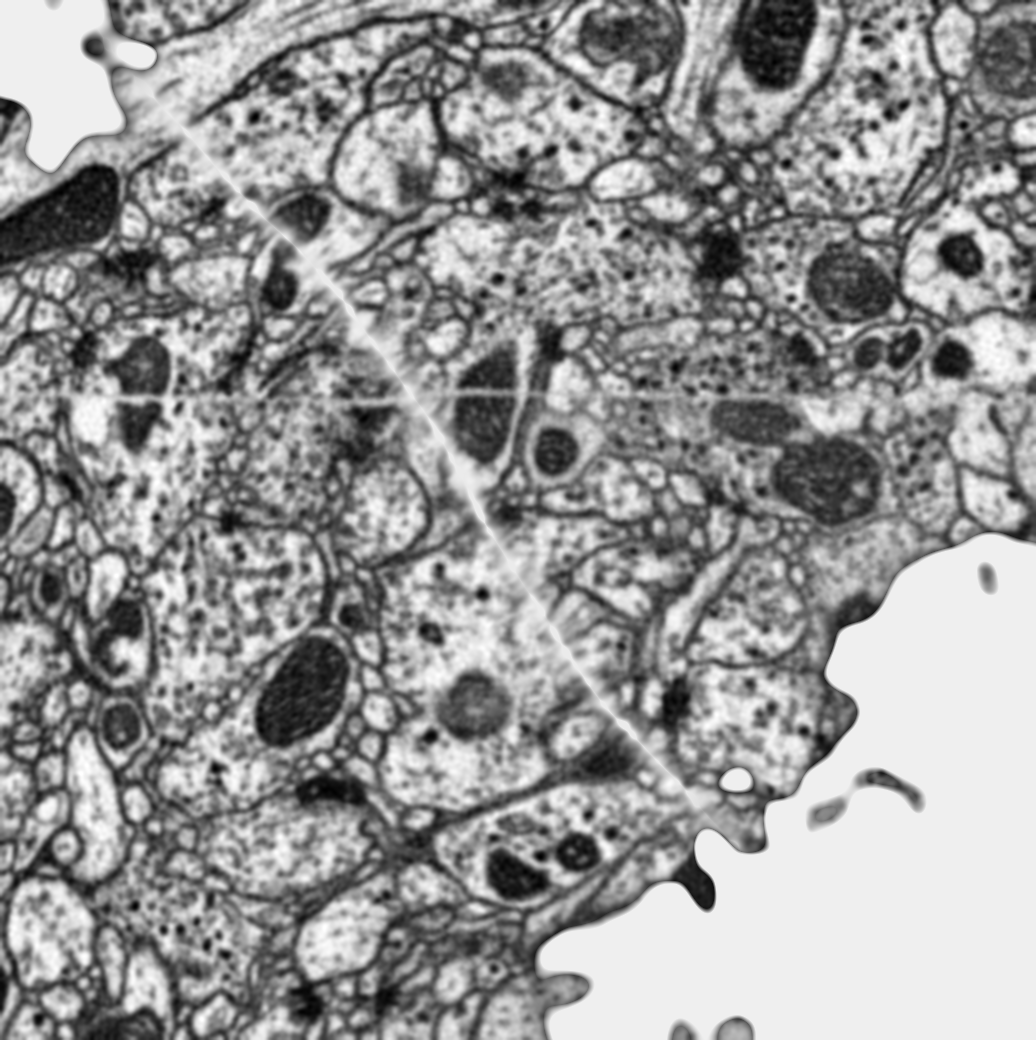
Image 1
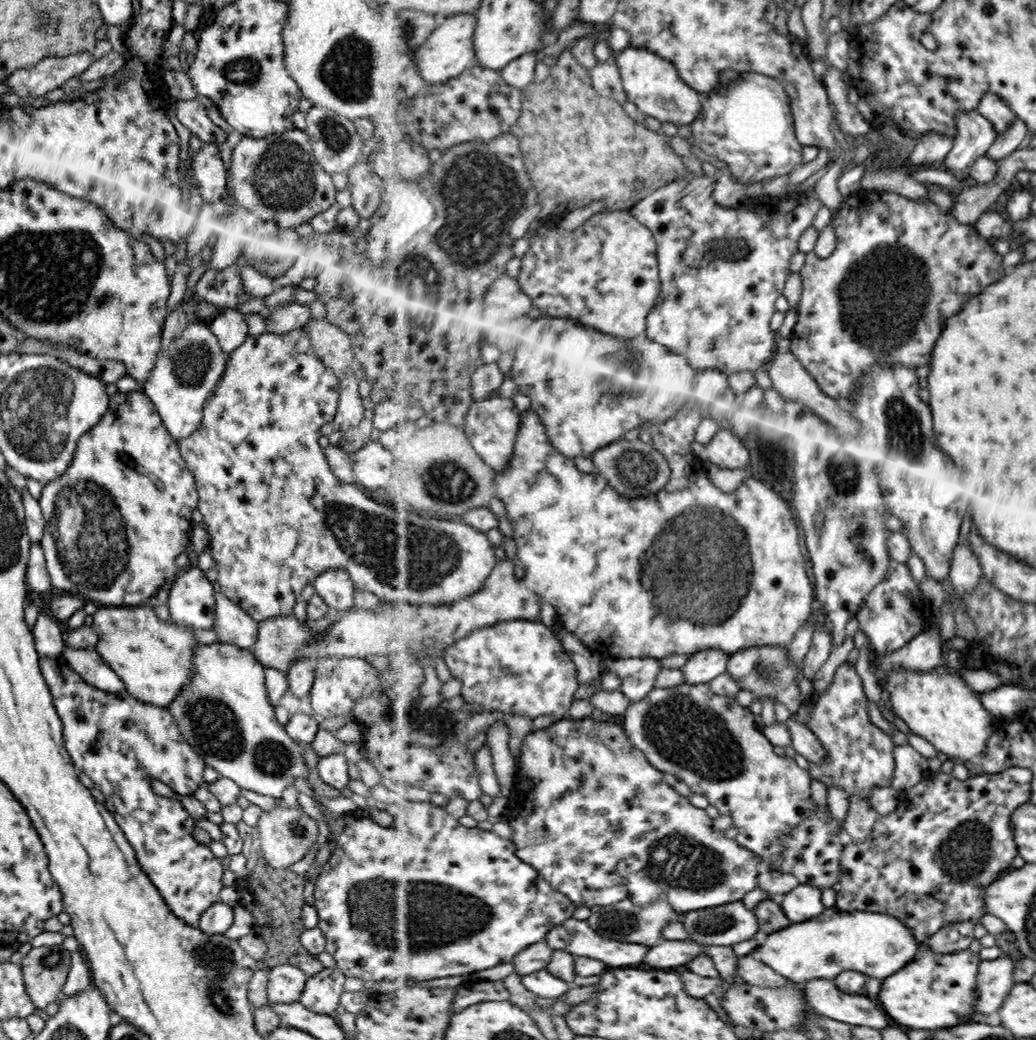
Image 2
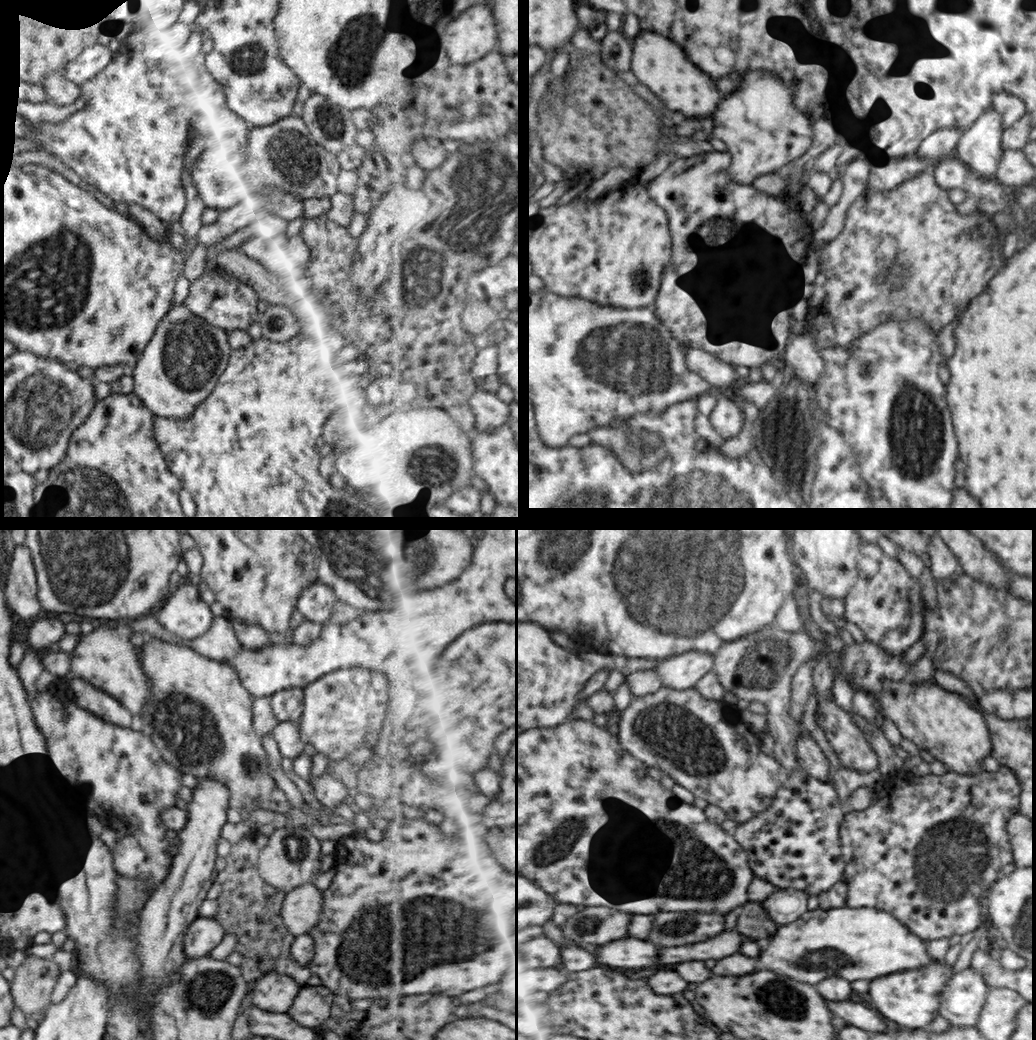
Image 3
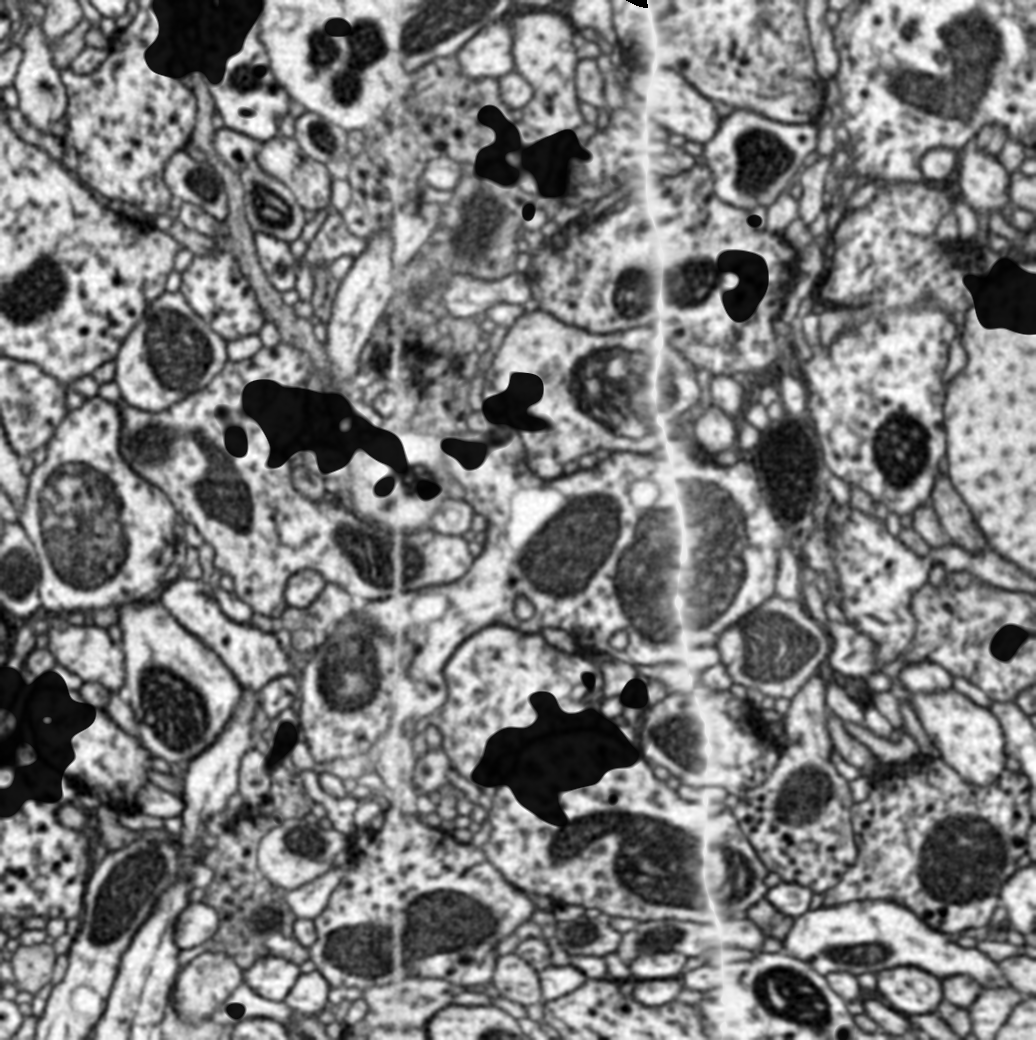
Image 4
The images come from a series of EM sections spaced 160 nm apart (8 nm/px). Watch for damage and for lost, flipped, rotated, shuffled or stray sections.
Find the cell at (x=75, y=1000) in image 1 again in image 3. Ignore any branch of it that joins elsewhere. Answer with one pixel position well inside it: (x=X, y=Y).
(x=966, y=996)

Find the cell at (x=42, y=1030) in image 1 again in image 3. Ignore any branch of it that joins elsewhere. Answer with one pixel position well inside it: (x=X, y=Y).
(x=998, y=1022)

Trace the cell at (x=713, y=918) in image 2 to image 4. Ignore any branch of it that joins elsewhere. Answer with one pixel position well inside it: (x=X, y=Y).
(x=654, y=938)

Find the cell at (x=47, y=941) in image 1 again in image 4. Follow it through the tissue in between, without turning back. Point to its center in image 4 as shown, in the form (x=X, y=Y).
(x=911, y=990)

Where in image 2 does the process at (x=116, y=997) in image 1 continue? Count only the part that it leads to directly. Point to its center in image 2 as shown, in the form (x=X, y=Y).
(x=958, y=936)

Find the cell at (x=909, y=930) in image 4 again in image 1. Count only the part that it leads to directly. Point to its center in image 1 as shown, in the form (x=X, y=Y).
(x=96, y=816)

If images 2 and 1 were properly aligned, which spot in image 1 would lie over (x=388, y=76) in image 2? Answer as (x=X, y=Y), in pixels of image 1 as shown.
(x=958, y=398)

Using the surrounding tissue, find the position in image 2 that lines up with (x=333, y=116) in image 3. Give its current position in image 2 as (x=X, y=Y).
(x=327, y=126)

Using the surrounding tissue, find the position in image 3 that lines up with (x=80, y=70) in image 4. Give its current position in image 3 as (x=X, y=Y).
(x=86, y=67)

